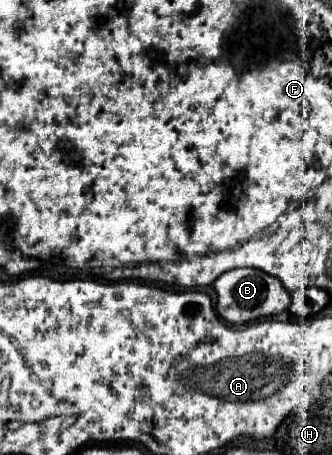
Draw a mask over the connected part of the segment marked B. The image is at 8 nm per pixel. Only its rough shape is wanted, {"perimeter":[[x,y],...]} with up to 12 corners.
{"perimeter":[[231,269],[213,285],[229,323],[279,315],[291,303],[261,269]]}

